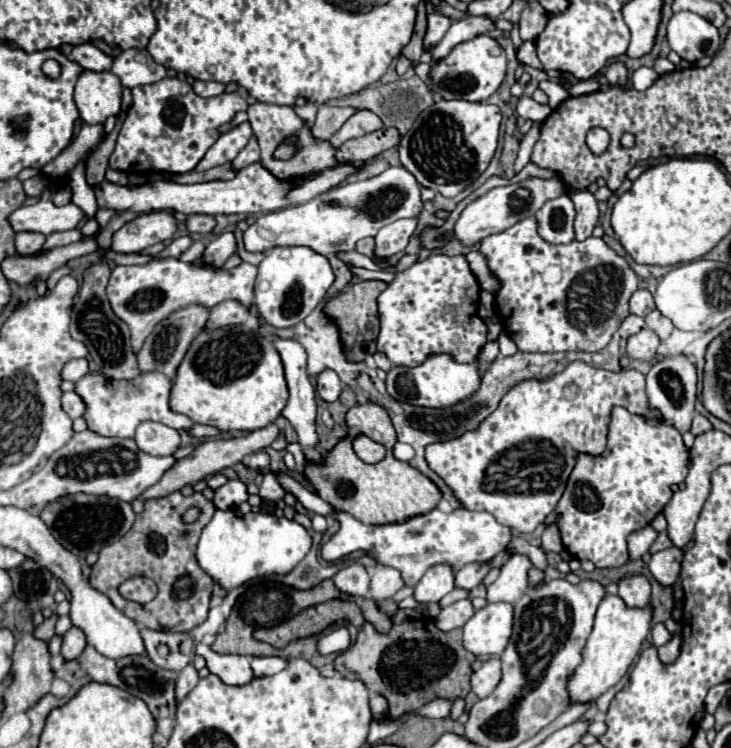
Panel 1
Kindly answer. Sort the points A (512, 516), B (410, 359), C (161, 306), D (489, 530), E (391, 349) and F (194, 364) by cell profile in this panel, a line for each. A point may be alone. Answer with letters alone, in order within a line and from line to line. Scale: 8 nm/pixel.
A
B E
C
D
F

